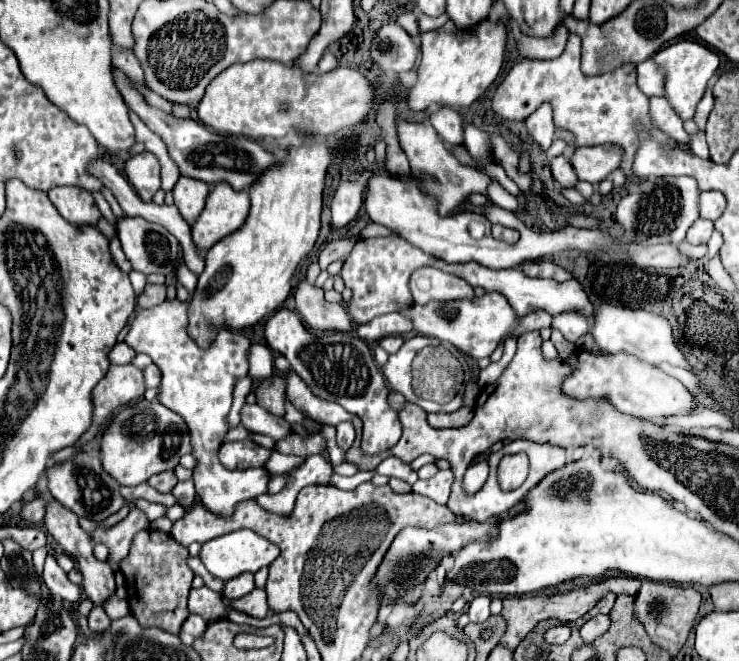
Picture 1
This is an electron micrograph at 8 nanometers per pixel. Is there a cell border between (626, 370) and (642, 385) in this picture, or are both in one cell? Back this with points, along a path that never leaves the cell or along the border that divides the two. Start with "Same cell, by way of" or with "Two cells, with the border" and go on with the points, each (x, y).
Same cell, by way of (634, 377)

